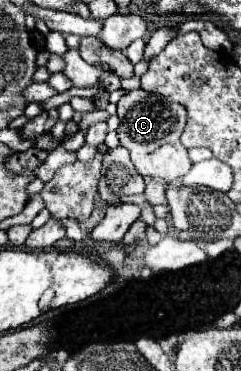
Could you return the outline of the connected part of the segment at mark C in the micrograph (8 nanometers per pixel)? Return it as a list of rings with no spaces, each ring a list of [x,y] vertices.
[[[132,90],[118,102],[118,118],[120,118],[120,144],[130,150],[132,164],[142,176],[162,178],[164,182],[172,182],[182,178],[192,168],[192,160],[188,158],[188,150],[180,142],[180,134],[186,126],[186,108],[182,104],[174,104],[160,94],[150,94],[144,90]]]

